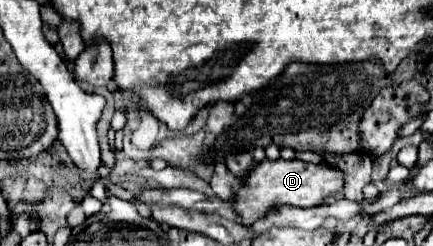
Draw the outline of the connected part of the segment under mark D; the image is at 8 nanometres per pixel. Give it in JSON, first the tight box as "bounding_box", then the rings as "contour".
{"bounding_box":[235,161,345,227],"contour":[[[261,161],[249,177],[243,181],[243,187],[235,195],[235,211],[241,217],[241,223],[251,227],[255,221],[263,219],[269,207],[275,205],[295,205],[295,207],[313,207],[323,203],[327,197],[337,195],[345,187],[345,173],[331,165],[315,165],[305,161]]]}

